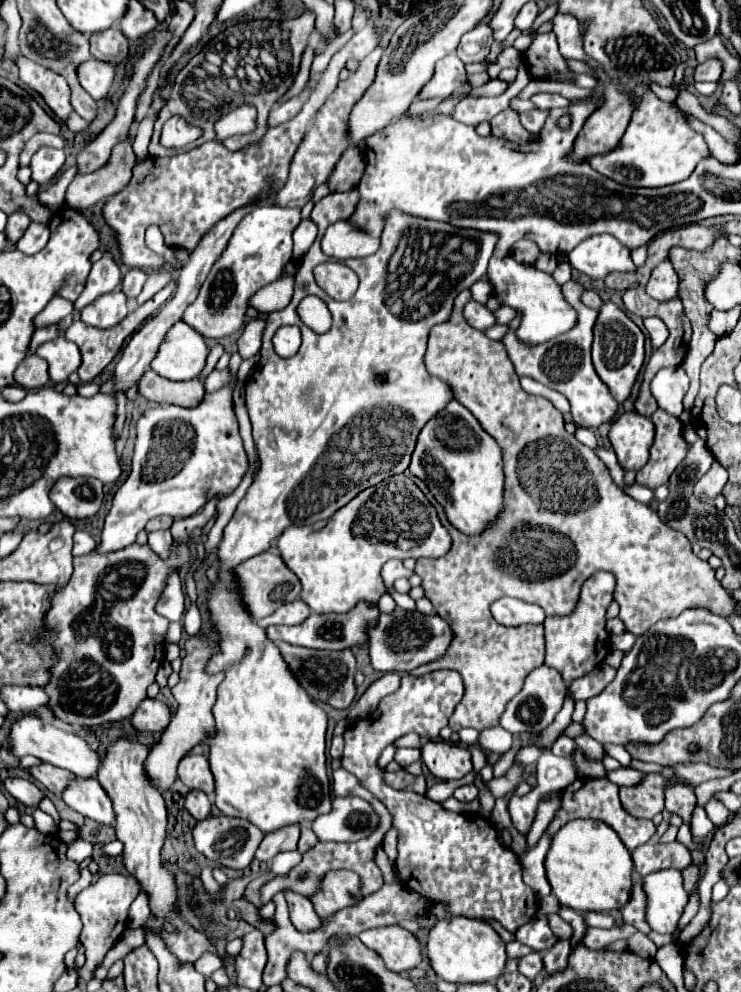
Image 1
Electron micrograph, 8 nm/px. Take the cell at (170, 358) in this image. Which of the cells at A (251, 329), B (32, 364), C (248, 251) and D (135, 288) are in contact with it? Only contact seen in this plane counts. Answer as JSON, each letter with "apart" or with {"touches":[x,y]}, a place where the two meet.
{"A":"apart","B":"apart","C":{"touches":[194,329]},"D":"apart"}

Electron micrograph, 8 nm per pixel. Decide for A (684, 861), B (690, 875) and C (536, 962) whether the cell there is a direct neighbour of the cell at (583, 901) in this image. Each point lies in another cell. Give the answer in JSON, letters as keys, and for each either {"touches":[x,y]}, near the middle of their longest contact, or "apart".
{"A":{"touches":[632,862]},"B":"apart","C":"apart"}

